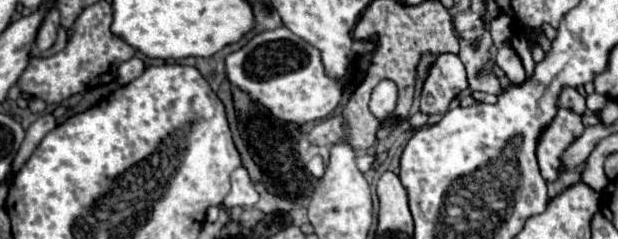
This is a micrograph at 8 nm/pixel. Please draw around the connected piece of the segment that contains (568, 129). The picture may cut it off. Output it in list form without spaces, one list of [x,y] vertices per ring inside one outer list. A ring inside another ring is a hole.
[[[559,109],[555,119],[539,135],[537,161],[543,179],[555,181],[559,175],[559,155],[569,147],[569,143],[583,133],[581,115],[571,109]]]

